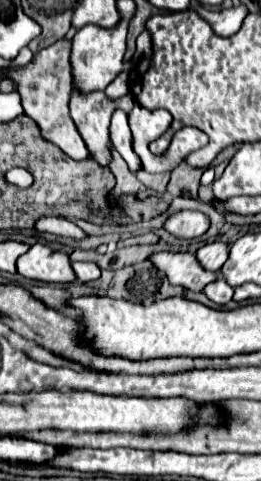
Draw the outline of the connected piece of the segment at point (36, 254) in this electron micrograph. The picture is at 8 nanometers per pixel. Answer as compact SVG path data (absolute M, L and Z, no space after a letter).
M32 245L18 259L18 273L28 279L48 283L72 283L76 279L70 259L62 251L52 251L48 245Z

